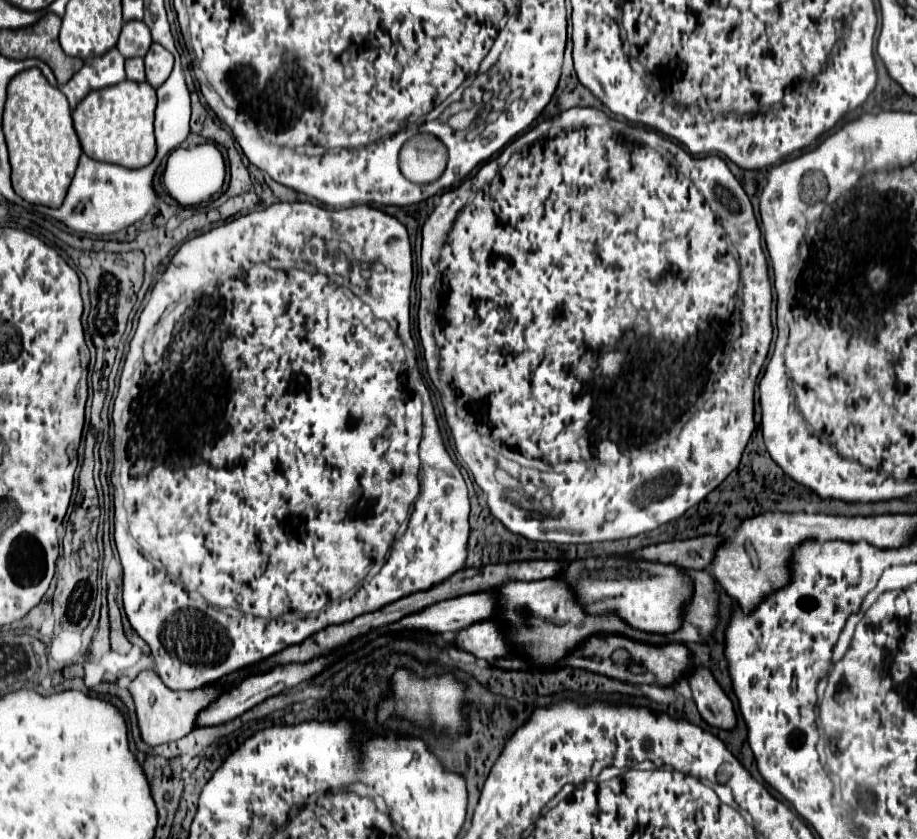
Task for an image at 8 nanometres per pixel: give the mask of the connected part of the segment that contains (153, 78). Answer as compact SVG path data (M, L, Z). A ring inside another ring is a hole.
M151 44L147 56L145 56L145 70L147 70L147 82L153 88L159 88L171 74L173 68L173 54L165 50L161 44Z

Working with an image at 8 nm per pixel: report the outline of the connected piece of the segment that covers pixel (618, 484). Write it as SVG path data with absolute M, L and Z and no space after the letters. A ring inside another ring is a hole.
M569 108L569 110L553 116L551 120L545 120L545 122L533 126L529 132L525 132L523 136L513 140L499 156L495 156L493 160L483 164L477 170L475 176L471 176L469 180L465 180L457 188L447 190L441 196L441 202L431 212L431 216L425 220L421 234L423 234L423 246L421 246L421 284L419 284L421 302L418 311L418 328L424 349L424 358L427 363L427 373L440 392L445 418L448 425L451 426L457 452L461 454L463 462L469 466L477 486L487 496L487 504L489 504L491 514L499 522L503 522L513 534L525 536L527 540L541 540L541 542L589 544L589 542L621 540L621 538L631 538L631 536L637 536L637 534L643 534L643 532L651 532L651 530L659 528L661 524L677 520L679 516L683 516L691 506L701 502L713 488L717 488L739 466L741 454L743 454L743 450L745 450L745 446L747 446L747 442L749 442L749 438L755 430L755 422L753 422L755 380L761 372L761 366L763 366L763 362L767 358L767 352L769 352L769 346L771 346L771 334L773 334L773 328L771 328L771 282L767 284L769 266L767 266L767 260L765 260L765 254L763 254L761 232L759 232L759 226L757 226L757 220L755 220L755 214L753 214L753 206L751 206L742 184L739 184L739 180L731 174L727 164L719 156L695 158L695 156L691 156L683 150L677 150L677 148L673 152L673 144L669 140L665 140L661 134L653 132L653 130L647 130L647 128L641 128L641 126L637 126L637 130L621 130L621 122L605 116L601 110ZM705 194L715 196L713 200L717 200L719 196L727 196L727 198L719 198L719 200L721 200L721 206L731 208L729 218L731 218L733 224L737 224L737 231L734 229L725 231L725 228L721 226L721 220L715 214L715 210L711 210L711 204L705 198ZM695 414L701 414L699 420L693 420ZM523 501L525 501L526 510L515 506L515 504ZM531 512L535 514L535 524L529 524Z

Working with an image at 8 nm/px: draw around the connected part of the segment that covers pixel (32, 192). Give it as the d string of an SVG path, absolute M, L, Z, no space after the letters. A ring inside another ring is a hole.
M39 68L19 72L7 86L3 134L13 168L13 190L29 204L59 208L75 174L81 146L73 130L71 108L63 92L47 82Z

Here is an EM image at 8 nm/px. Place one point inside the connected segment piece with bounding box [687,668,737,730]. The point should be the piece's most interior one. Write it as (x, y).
(715, 708)

